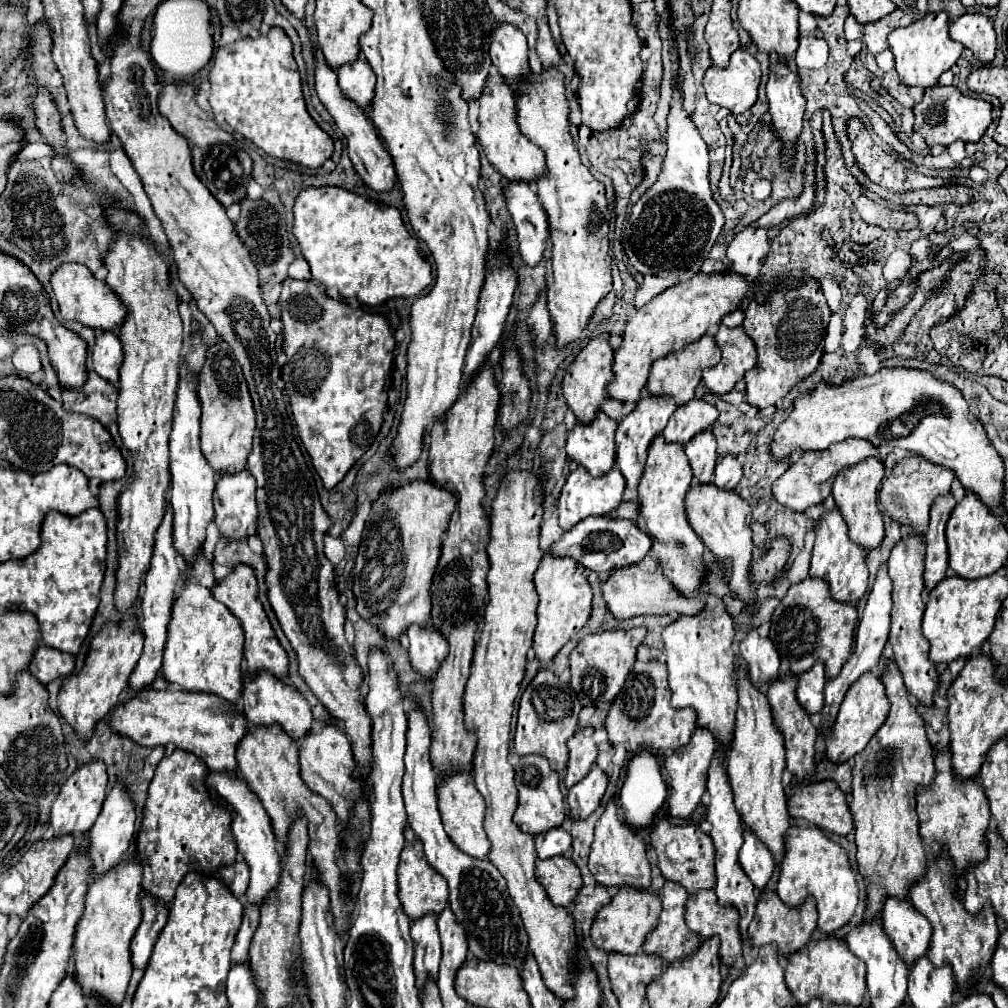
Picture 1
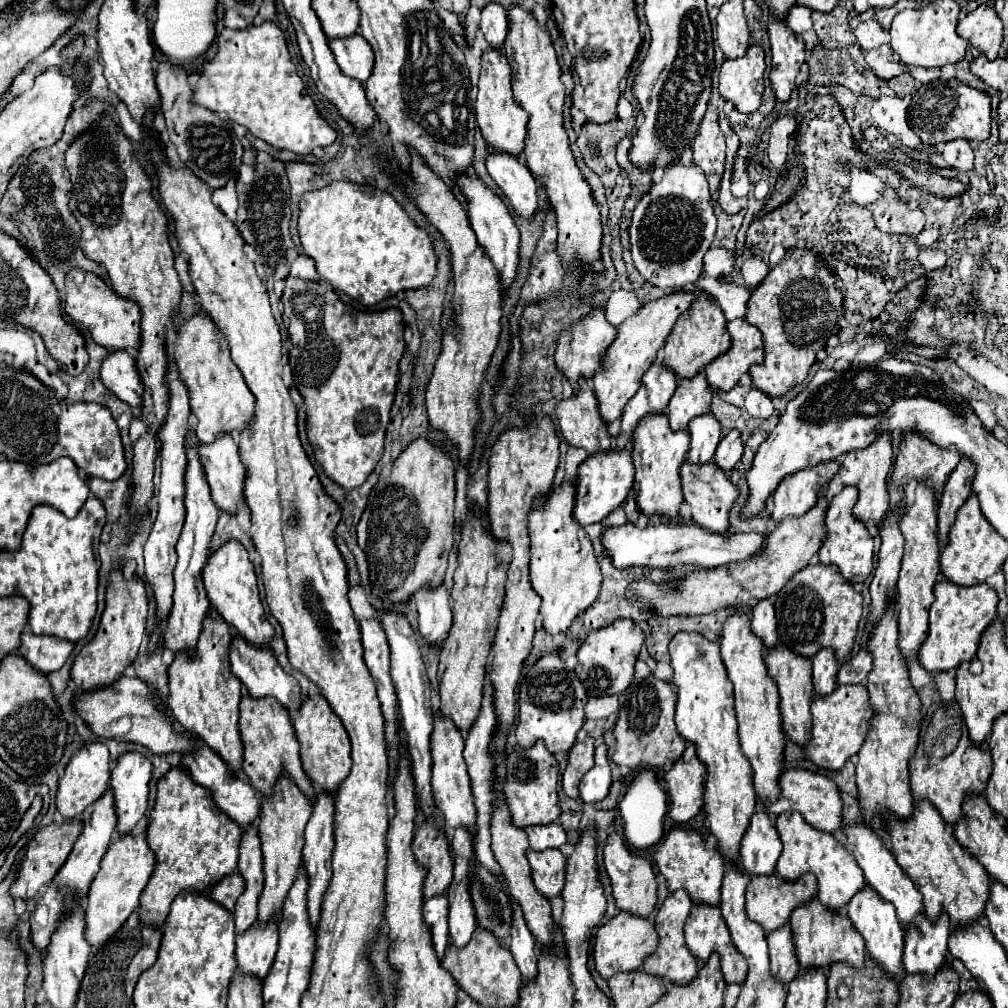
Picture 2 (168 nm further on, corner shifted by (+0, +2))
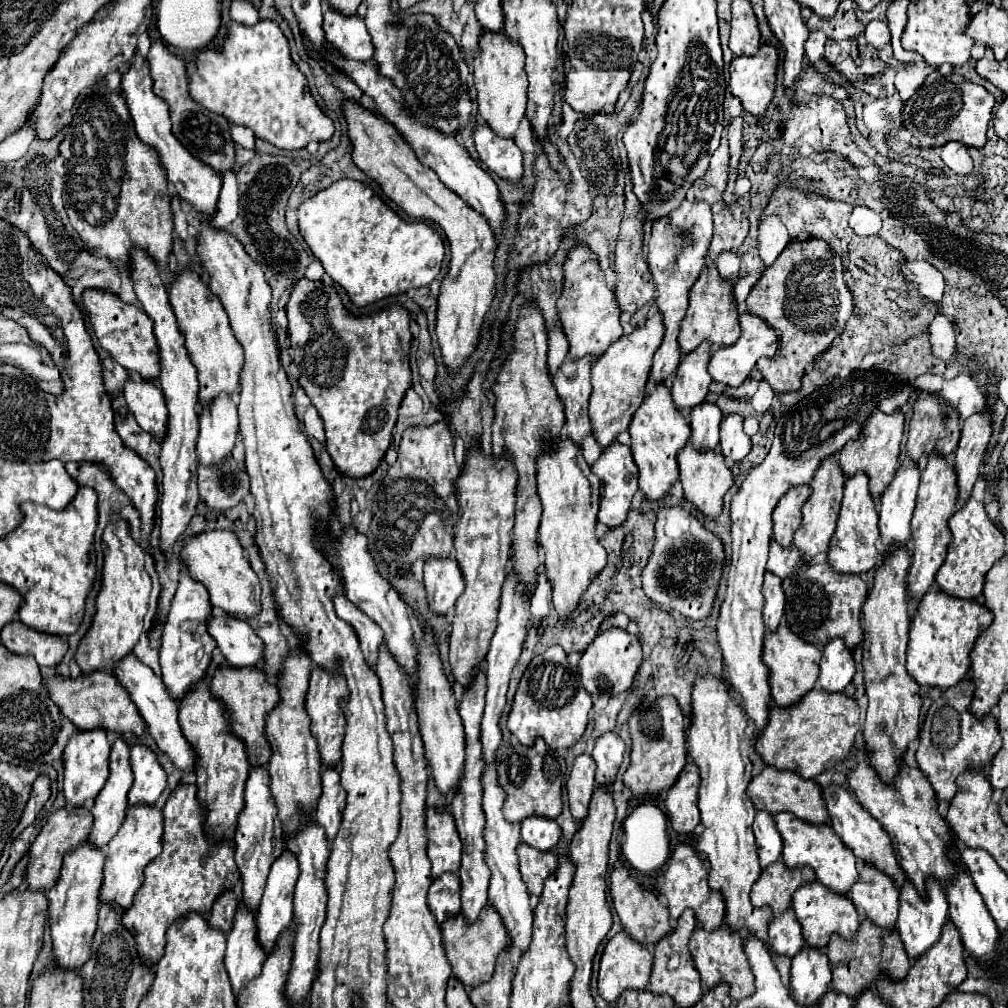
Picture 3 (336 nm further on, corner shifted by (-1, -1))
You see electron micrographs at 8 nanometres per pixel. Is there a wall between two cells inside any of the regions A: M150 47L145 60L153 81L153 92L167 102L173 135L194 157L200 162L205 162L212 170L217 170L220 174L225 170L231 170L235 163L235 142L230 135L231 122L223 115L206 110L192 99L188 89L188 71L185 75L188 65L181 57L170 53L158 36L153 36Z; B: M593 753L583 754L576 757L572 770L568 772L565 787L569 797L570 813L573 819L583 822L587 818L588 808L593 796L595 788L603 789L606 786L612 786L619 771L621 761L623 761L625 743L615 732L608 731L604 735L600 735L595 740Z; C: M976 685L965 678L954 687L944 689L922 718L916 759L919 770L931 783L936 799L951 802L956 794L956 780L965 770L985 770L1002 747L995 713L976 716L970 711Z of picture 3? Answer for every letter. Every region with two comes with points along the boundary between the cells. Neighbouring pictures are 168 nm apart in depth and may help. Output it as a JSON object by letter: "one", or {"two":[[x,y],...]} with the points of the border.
{"A":"one","B":{"two":[[591,754],[590,756],[595,763],[594,780],[597,786]]},"C":"one"}

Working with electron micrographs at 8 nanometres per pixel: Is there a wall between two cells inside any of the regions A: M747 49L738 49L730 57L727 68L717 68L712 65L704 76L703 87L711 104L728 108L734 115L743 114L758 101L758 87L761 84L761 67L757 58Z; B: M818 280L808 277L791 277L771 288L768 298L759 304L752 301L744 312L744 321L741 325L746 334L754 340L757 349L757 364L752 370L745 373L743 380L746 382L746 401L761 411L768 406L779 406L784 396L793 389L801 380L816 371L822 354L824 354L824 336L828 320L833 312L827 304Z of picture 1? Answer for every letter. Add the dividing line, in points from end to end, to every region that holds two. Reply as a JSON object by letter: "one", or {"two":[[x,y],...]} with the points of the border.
{"A":"one","B":"one"}

